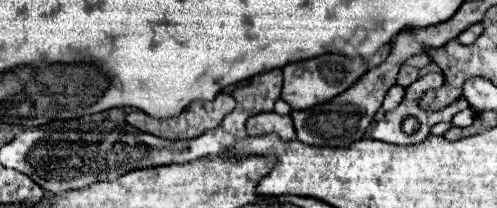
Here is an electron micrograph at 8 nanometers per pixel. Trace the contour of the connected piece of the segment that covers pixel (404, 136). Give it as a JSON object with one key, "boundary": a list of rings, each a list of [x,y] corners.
{"boundary":[[[426,74],[422,78],[418,78],[408,90],[406,90],[406,96],[402,100],[402,104],[394,110],[394,112],[386,112],[384,116],[384,122],[378,122],[376,128],[372,130],[372,138],[376,140],[382,140],[382,142],[390,142],[390,144],[400,144],[400,146],[408,146],[408,144],[418,144],[422,142],[428,134],[430,134],[430,128],[438,122],[450,122],[454,118],[454,114],[458,114],[460,110],[466,110],[470,104],[460,98],[456,100],[454,104],[450,104],[446,110],[438,110],[438,112],[424,112],[422,108],[418,108],[418,100],[420,96],[430,90],[430,88],[436,88],[436,86],[442,86],[444,84],[444,76],[442,74]]]}

